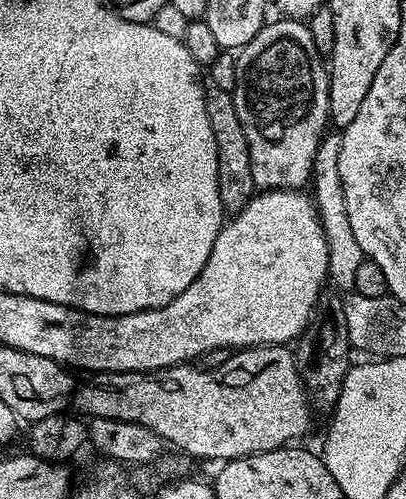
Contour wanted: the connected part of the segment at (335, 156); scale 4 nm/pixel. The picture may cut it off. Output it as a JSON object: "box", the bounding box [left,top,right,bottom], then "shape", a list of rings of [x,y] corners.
{"box":[311,131,367,291],"shape":[[[329,131],[321,138],[317,154],[313,160],[311,196],[316,204],[317,214],[327,239],[328,280],[337,289],[352,291],[355,287],[355,270],[359,268],[359,263],[363,263],[367,258],[359,247],[359,242],[356,241],[354,233],[351,232],[351,223],[347,219],[347,199],[343,199],[343,179],[339,179],[340,146],[340,132]]]}

